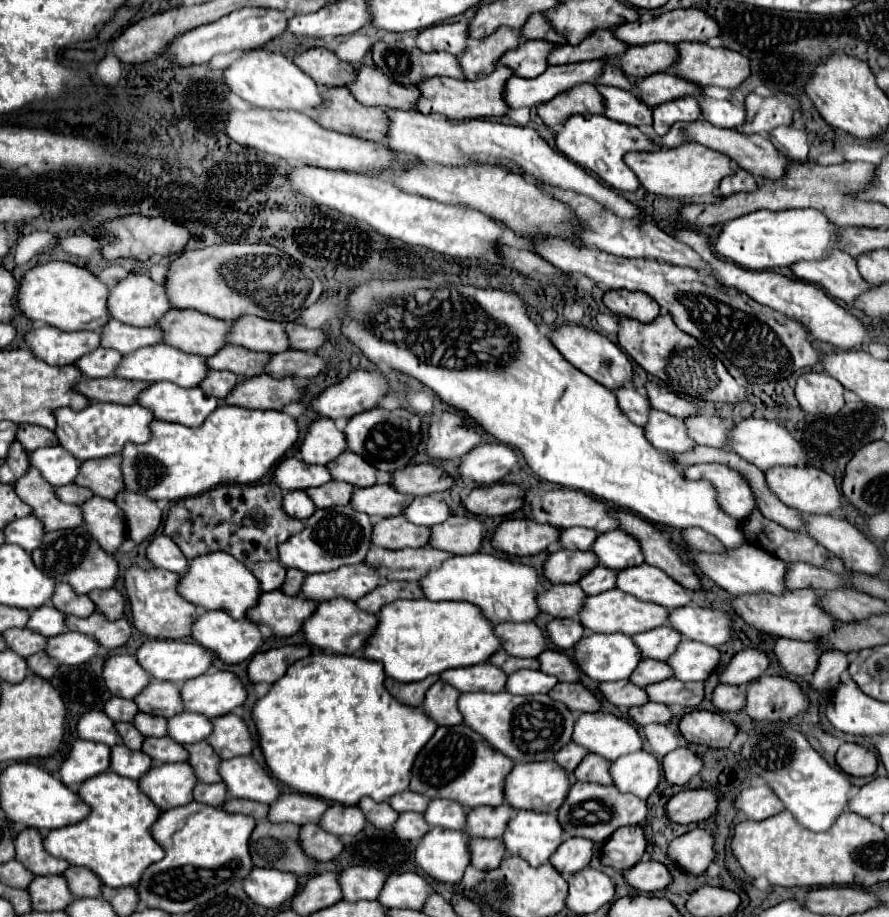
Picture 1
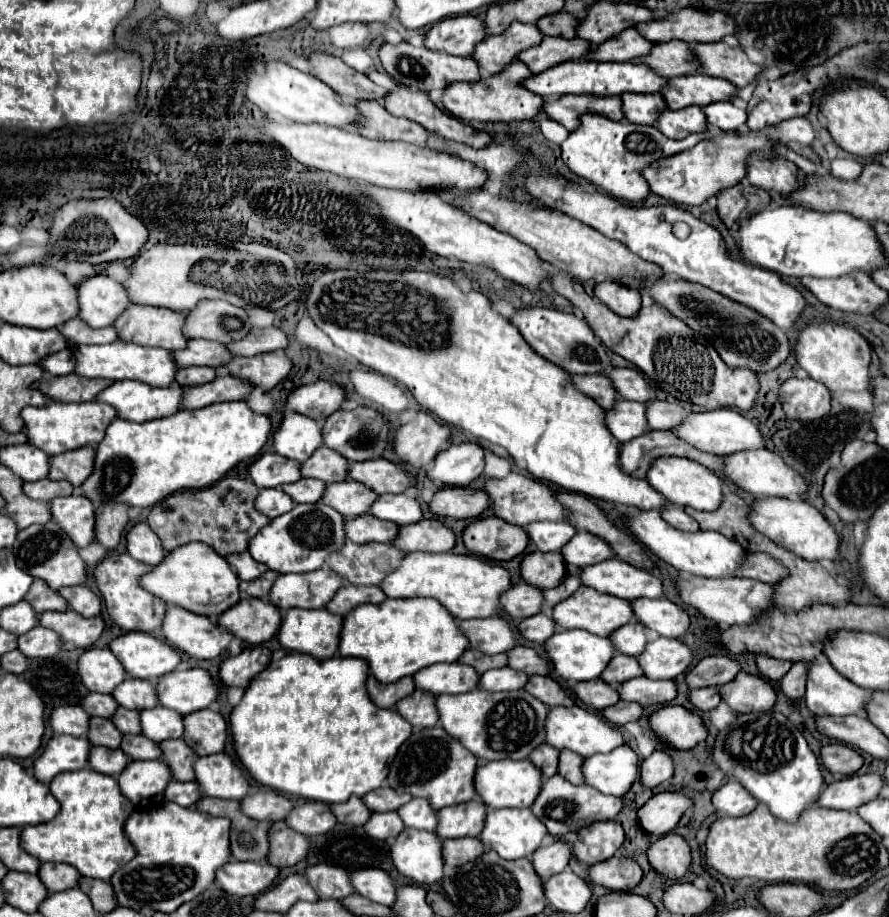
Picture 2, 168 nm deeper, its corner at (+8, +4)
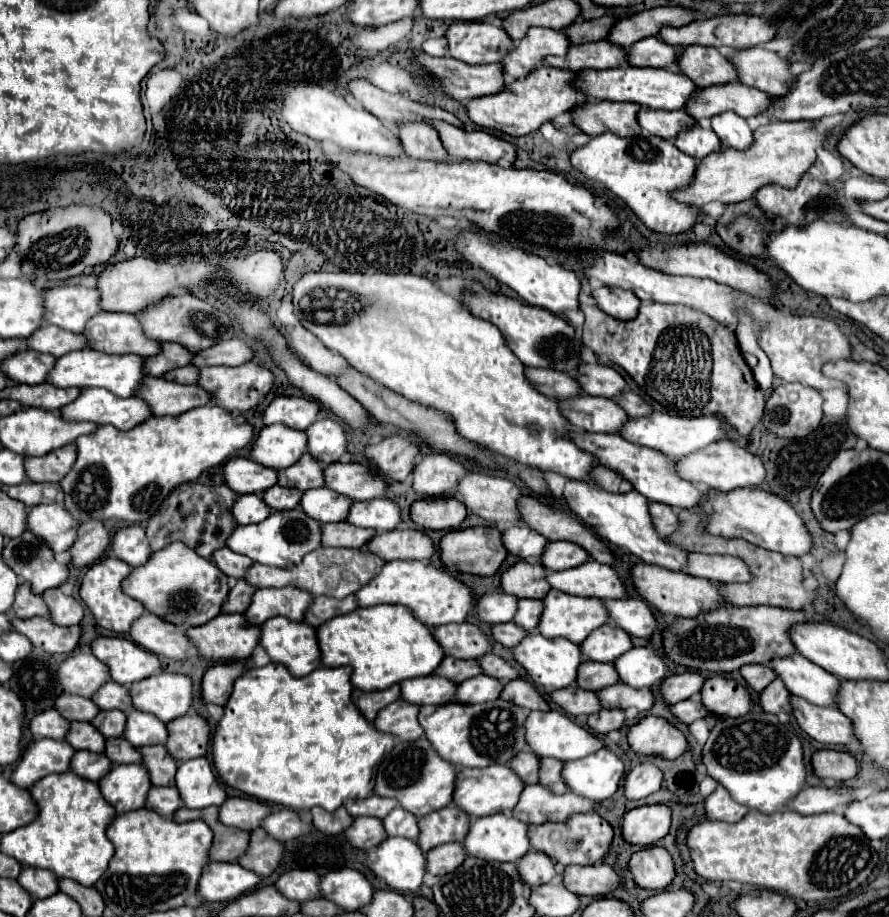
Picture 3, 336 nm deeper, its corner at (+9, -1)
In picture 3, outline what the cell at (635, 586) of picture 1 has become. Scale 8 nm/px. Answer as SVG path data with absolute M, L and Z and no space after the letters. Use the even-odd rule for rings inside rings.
M596 560L570 570L550 572L548 582L552 588L574 596L604 600L626 598L626 584L622 576L612 566L600 564Z

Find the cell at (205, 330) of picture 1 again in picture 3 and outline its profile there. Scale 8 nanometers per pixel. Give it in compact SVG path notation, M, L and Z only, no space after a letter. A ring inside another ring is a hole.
M100 312L96 318L92 318L92 322L88 322L84 336L92 338L94 350L104 350L106 354L130 352L150 358L162 350L158 340L144 334L140 320L126 312Z

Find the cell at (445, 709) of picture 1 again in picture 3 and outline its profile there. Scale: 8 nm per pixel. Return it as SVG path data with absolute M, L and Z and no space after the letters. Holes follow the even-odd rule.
M396 700L378 714L378 718L374 720L374 726L402 740L416 740L424 736L424 730L418 722L418 712L420 712L420 706L410 704L406 700Z

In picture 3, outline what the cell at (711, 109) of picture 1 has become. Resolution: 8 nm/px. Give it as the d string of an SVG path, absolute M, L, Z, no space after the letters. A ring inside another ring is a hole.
M722 112L722 114L712 116L712 130L718 134L718 138L724 146L744 150L754 142L750 126L746 124L746 120L742 116L738 116L734 112Z

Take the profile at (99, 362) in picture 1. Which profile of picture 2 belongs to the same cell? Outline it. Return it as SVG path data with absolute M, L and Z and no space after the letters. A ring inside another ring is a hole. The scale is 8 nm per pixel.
M69 349L51 353L49 357L41 359L41 369L51 373L51 375L69 375L73 373L73 355L69 353Z

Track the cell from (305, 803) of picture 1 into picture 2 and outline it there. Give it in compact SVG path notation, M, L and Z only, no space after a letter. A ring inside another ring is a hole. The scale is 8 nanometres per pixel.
M273 789L257 791L241 799L241 811L257 821L281 821L293 807L295 807L293 801L289 801L287 797Z

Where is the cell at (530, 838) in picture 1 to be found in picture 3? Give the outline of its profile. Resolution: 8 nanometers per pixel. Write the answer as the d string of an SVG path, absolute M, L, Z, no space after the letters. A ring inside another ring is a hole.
M492 814L476 818L464 840L468 854L494 860L518 862L530 850L528 824L512 814Z

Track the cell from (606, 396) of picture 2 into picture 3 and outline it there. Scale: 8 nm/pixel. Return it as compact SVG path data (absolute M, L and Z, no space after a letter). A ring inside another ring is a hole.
M526 368L526 376L534 384L536 390L540 390L542 394L546 394L550 398L564 400L564 398L576 398L576 396L584 394L578 380L570 374L564 374L564 372Z

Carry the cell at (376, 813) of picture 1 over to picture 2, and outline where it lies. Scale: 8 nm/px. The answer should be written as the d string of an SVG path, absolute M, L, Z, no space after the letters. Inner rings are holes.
M351 797L347 803L341 805L329 805L333 809L333 815L337 817L337 823L343 825L365 825L371 811L365 807L365 803L359 797Z

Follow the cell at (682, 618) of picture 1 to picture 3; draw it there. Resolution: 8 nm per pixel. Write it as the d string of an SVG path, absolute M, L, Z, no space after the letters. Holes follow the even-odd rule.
M640 598L604 600L604 606L608 606L610 620L630 636L650 638L654 632L662 632L654 610Z

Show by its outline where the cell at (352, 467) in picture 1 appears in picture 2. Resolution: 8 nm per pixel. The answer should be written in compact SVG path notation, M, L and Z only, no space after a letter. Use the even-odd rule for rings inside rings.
M321 445L305 463L301 463L301 477L313 477L325 483L345 481L349 461L333 449Z

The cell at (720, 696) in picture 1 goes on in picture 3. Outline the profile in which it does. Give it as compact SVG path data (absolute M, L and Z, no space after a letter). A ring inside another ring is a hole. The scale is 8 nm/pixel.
M692 696L692 698L688 698L688 700L682 700L682 702L674 704L674 706L672 706L672 714L674 714L680 722L690 724L690 722L694 722L694 720L698 720L698 718L706 718L706 716L708 716L708 710L706 710L706 706L702 704L700 696Z

